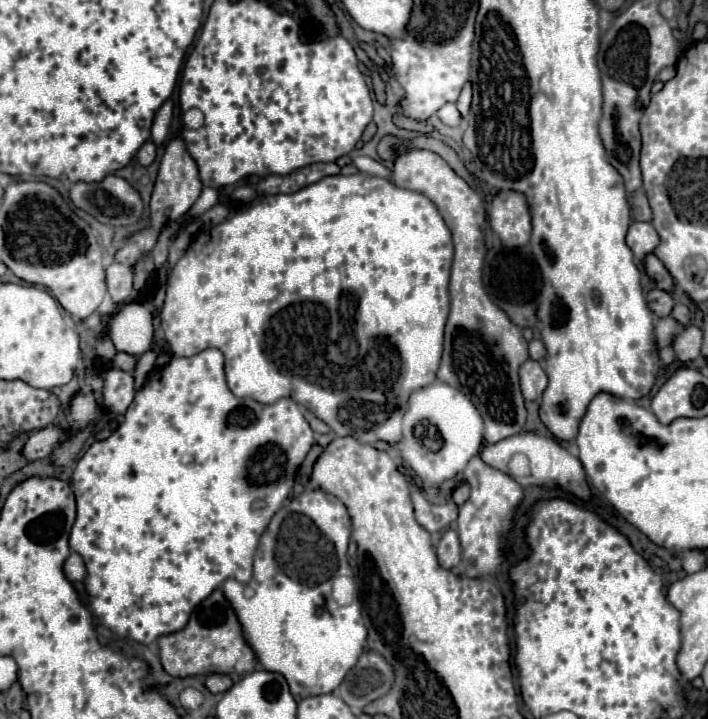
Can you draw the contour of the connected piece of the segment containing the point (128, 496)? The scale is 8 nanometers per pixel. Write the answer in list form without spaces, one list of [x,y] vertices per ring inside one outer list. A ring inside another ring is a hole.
[[[207,348],[189,358],[173,356],[171,362],[167,366],[163,366],[161,372],[157,372],[157,374],[151,372],[147,376],[145,386],[135,394],[135,400],[127,408],[125,422],[107,440],[95,442],[83,454],[83,458],[77,462],[77,468],[73,472],[73,492],[77,498],[77,520],[71,530],[69,546],[73,552],[81,554],[85,560],[85,566],[87,566],[85,586],[91,596],[91,600],[89,600],[91,610],[101,620],[101,624],[105,624],[111,632],[115,632],[123,638],[131,638],[141,644],[151,644],[159,636],[181,630],[187,624],[193,608],[199,602],[203,602],[203,598],[207,598],[223,580],[227,580],[227,578],[233,578],[239,582],[251,580],[251,574],[253,574],[251,562],[253,562],[255,546],[257,546],[263,530],[271,522],[273,514],[283,506],[285,498],[289,496],[289,492],[293,488],[295,472],[301,466],[301,462],[305,460],[309,448],[315,444],[315,434],[313,434],[311,426],[307,424],[307,420],[303,418],[303,412],[295,400],[281,398],[275,404],[265,406],[251,398],[233,396],[225,382],[224,363],[225,356],[215,348]],[[257,498],[267,502],[267,506],[263,510],[251,508],[251,502]]]

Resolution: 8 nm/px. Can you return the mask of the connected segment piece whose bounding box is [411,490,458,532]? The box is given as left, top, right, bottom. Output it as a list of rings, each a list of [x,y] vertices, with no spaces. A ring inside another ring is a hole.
[[[413,490],[411,498],[413,498],[417,522],[429,532],[439,532],[457,520],[458,507],[453,502],[431,504],[419,490]]]

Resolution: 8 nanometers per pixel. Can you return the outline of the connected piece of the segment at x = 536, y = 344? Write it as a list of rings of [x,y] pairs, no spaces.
[[[531,340],[531,342],[529,342],[529,356],[531,356],[533,360],[537,360],[537,362],[545,360],[547,350],[545,350],[545,346],[543,346],[541,340]]]

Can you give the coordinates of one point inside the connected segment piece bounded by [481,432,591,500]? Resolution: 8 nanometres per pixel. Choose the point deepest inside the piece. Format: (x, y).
(551, 465)

